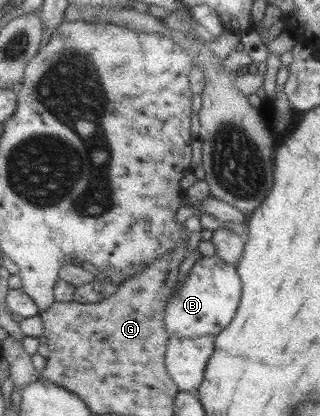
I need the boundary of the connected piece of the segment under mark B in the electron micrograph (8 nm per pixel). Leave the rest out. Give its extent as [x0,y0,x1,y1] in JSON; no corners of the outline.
[163,255,241,338]

